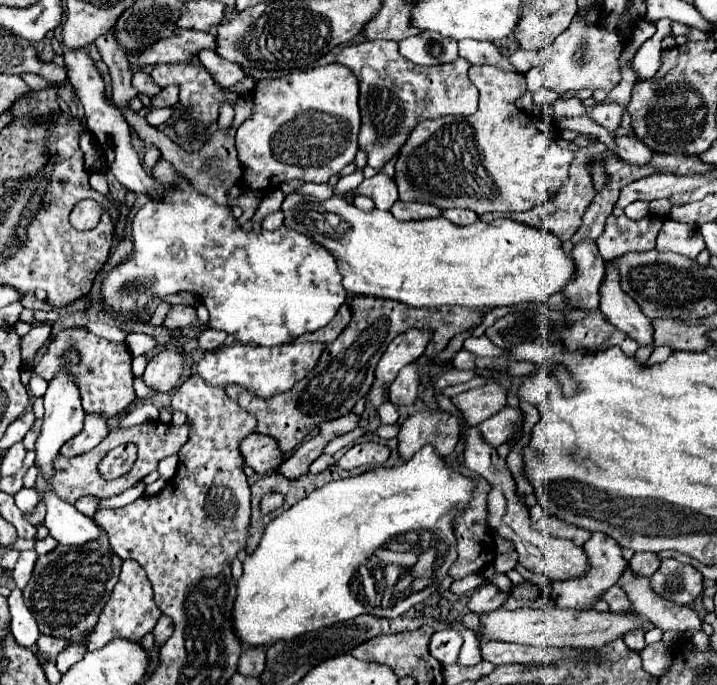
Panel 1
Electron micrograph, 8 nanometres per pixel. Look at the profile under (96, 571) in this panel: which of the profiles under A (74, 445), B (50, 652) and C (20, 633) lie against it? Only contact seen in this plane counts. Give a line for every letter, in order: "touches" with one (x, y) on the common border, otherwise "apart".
A: apart
B: touches (55, 636)
C: touches (30, 612)

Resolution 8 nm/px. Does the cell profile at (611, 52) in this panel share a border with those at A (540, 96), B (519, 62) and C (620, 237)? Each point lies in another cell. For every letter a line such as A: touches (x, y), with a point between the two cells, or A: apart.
A: touches (551, 88)
B: touches (542, 58)
C: apart

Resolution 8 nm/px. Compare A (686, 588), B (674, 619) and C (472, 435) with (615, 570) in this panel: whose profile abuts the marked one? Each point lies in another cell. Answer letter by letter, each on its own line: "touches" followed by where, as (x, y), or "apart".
A: apart
B: touches (621, 574)
C: touches (581, 576)

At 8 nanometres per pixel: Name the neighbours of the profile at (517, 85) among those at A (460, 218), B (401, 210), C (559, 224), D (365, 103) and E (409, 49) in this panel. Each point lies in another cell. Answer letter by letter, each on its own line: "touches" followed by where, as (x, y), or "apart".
A: touches (463, 208)
B: touches (421, 202)
C: touches (536, 205)
D: touches (449, 114)
E: apart

